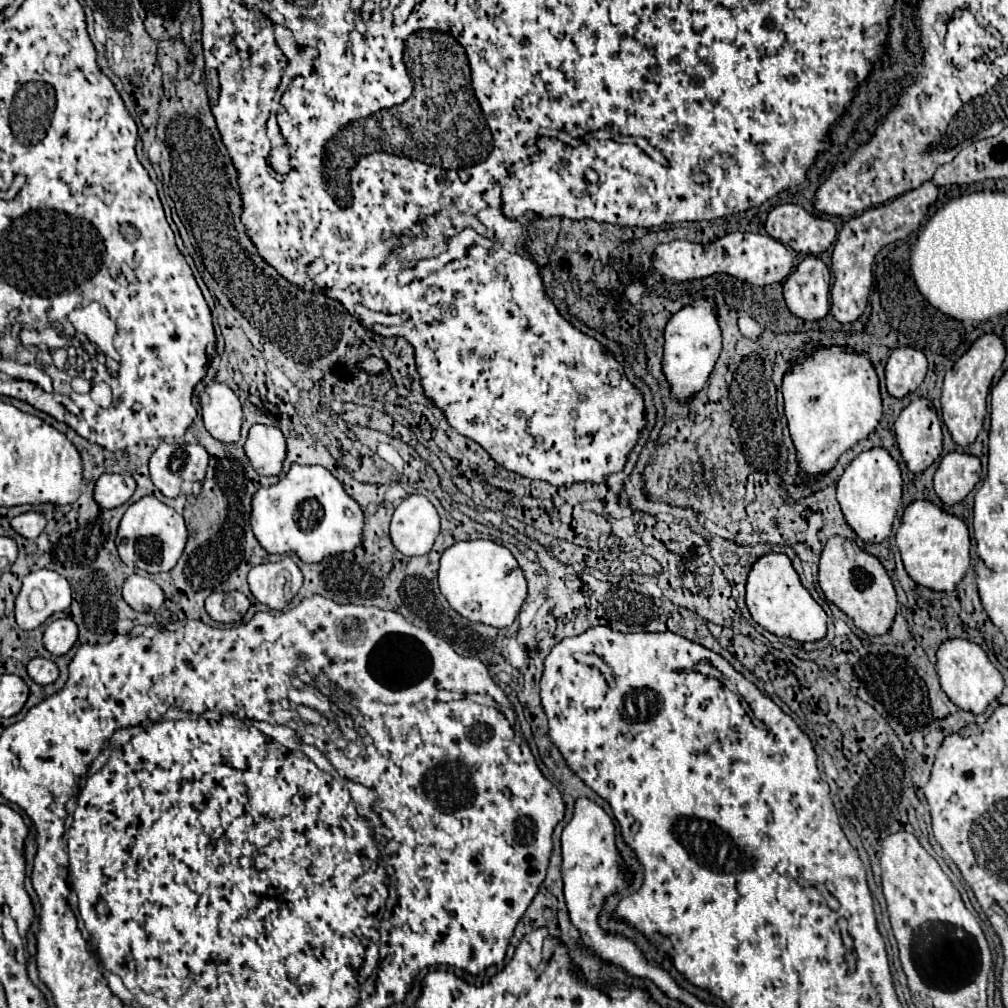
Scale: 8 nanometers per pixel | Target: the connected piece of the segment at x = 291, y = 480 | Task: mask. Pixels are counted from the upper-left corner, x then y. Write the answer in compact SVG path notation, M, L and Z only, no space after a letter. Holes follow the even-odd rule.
M292 464L290 472L280 478L278 484L270 488L260 488L256 492L256 498L252 500L252 530L270 554L284 554L294 552L298 558L306 564L322 562L324 558L338 556L342 552L354 552L362 544L362 530L364 530L364 512L360 504L346 494L342 484L324 468L324 466L300 466ZM346 510L352 512L352 516L346 516Z

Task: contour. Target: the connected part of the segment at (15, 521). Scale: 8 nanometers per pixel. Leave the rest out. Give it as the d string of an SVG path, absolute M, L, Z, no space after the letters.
M26 512L26 514L20 514L20 516L12 518L10 524L20 536L32 540L32 538L38 538L38 534L44 530L46 518L40 512Z

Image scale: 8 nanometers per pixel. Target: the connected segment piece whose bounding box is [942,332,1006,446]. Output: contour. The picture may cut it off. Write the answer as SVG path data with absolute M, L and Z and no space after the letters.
M984 334L980 336L964 356L958 358L958 362L946 372L944 388L942 388L942 418L946 428L950 430L954 442L960 446L972 444L982 430L982 422L986 416L986 400L990 392L990 384L994 378L994 372L1002 366L1006 358L1006 346L1004 340L998 334Z

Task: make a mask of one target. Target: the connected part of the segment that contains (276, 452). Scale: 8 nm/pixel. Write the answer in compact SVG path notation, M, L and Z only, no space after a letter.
M264 424L252 426L244 450L260 476L278 476L282 472L286 458L286 438L280 428Z

